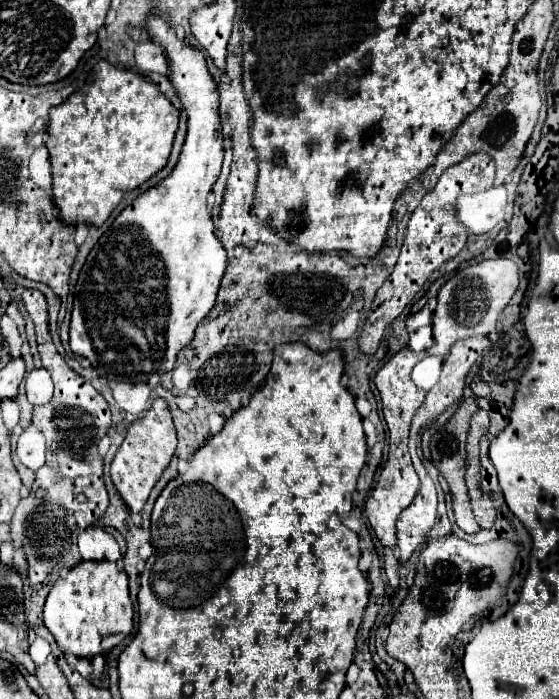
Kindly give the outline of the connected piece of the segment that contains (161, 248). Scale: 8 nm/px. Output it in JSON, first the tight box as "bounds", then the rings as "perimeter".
{"bounds":[70,13,228,383],"perimeter":[[[156,13],[148,15],[146,31],[150,41],[164,49],[170,69],[168,79],[180,97],[182,107],[188,111],[186,141],[172,173],[158,185],[138,195],[92,247],[76,283],[76,299],[70,321],[72,353],[86,357],[94,371],[104,375],[108,381],[128,383],[150,381],[154,375],[172,371],[178,351],[190,345],[196,325],[214,307],[218,285],[228,267],[226,249],[214,235],[212,217],[206,207],[206,197],[220,175],[224,157],[224,137],[218,113],[218,85],[208,71],[202,51],[186,43],[186,39],[180,39],[168,21],[164,21],[164,17],[156,17]]]}

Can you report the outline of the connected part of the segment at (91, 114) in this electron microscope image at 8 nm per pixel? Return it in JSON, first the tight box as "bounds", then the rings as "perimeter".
{"bounds":[46,59,178,227],"perimeter":[[[106,59],[98,61],[86,77],[84,87],[72,93],[62,105],[50,109],[46,149],[50,153],[52,195],[60,211],[60,219],[70,225],[90,223],[100,227],[120,203],[124,193],[136,189],[166,165],[176,129],[178,109],[164,97],[156,83],[138,71],[112,65]]]}

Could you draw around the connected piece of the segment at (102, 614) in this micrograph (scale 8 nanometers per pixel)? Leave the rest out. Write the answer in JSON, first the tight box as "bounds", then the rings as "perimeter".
{"bounds":[44,561,132,657],"perimeter":[[[82,561],[66,577],[60,577],[44,605],[44,625],[54,635],[62,653],[94,657],[108,653],[132,631],[132,601],[128,597],[128,577],[118,563]]]}

